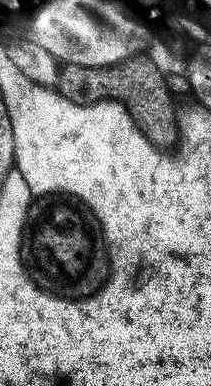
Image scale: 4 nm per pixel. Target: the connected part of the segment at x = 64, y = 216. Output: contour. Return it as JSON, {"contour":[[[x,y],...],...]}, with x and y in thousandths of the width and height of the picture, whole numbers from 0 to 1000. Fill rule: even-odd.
{"contour":[[[294,510],[185,526],[185,536],[137,539],[104,601],[100,655],[128,705],[204,754],[280,769],[374,777],[441,764],[521,710],[521,663],[464,570],[365,523]]]}

